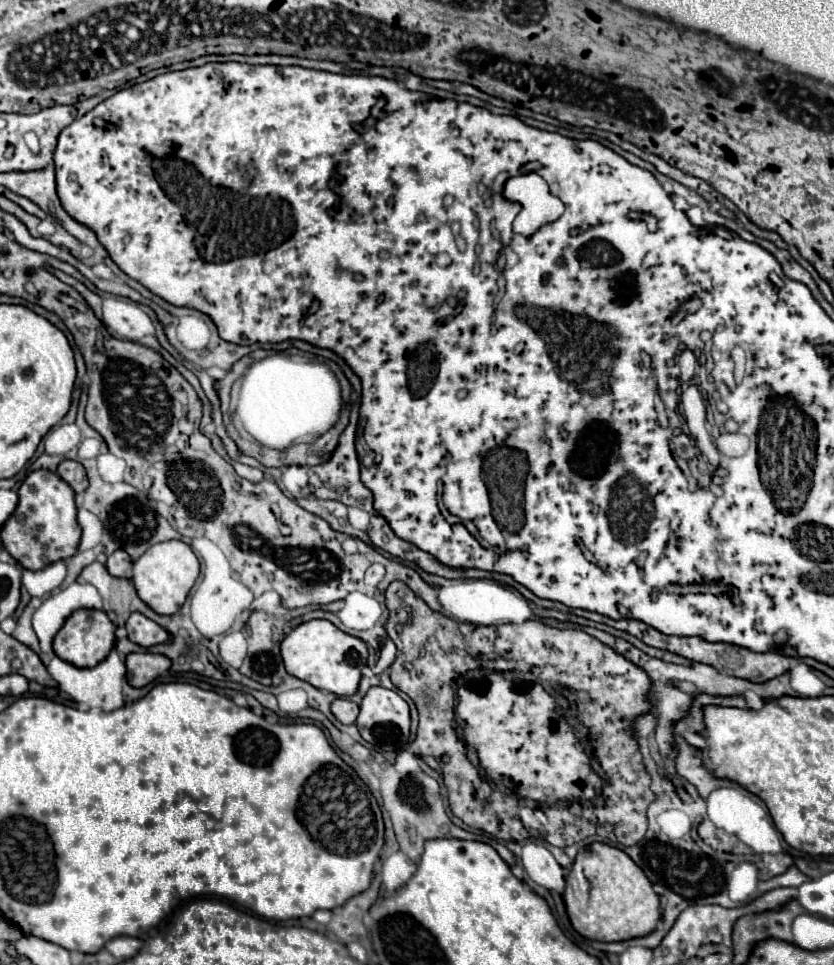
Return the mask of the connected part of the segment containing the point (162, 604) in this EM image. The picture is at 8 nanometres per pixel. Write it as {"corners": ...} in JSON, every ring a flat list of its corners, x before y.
{"corners":[[167,540,151,546,139,560,133,562,133,584,139,598,157,614,177,614,189,590,199,576,199,560,191,546,181,540]]}

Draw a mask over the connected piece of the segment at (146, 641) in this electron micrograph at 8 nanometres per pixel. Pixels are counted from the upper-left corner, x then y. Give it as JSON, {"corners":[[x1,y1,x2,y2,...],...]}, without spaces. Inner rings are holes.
{"corners":[[133,612,127,620,127,632,129,632,129,640,139,644,139,646,155,646,155,644,161,644,169,638,169,634,159,626,155,624,153,620,149,620,147,616,139,614,139,612]]}

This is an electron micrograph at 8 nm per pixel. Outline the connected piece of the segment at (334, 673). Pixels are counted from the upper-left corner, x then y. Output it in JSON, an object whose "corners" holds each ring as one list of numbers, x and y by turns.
{"corners":[[309,620,285,636,281,642,281,656,291,676,337,696,351,696,359,688,361,670,367,664,369,652,361,638,339,630,329,620]]}

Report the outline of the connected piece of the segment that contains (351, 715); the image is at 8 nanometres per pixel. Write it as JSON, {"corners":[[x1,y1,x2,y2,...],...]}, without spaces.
{"corners":[[337,698,331,704,331,712,335,714,335,718,341,724,355,724,357,714,359,714,359,706,355,702,351,702,349,698]]}

